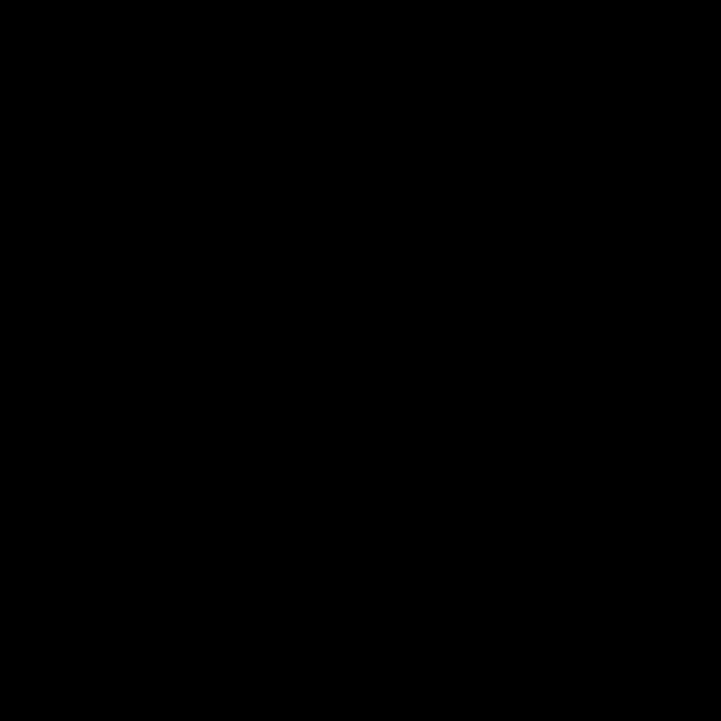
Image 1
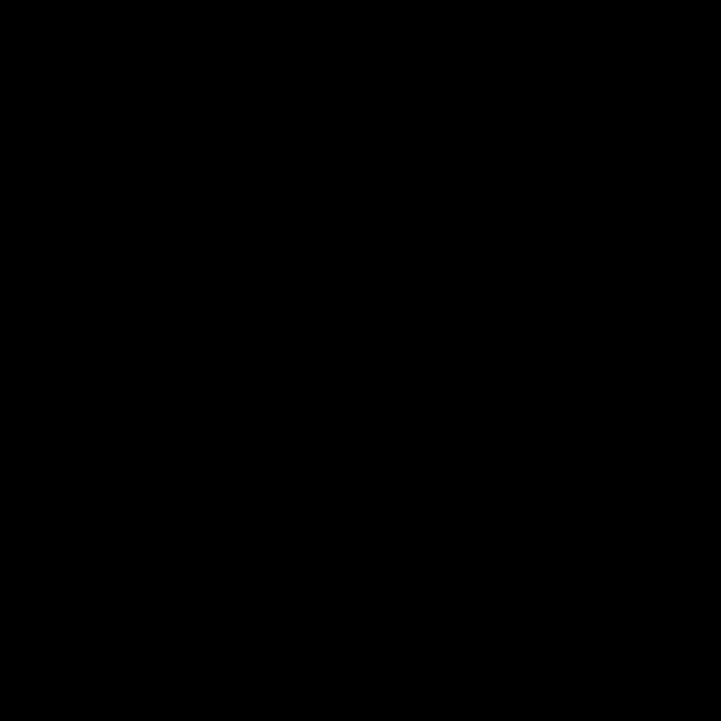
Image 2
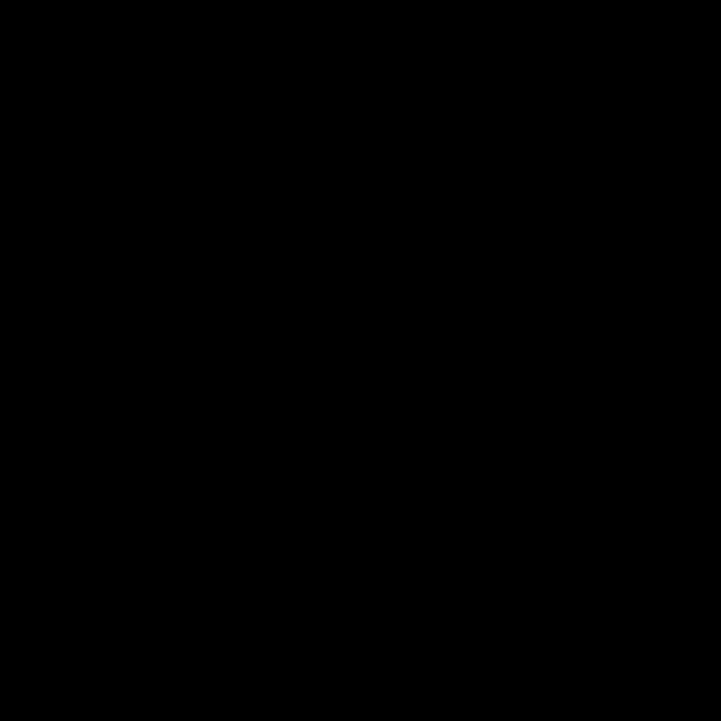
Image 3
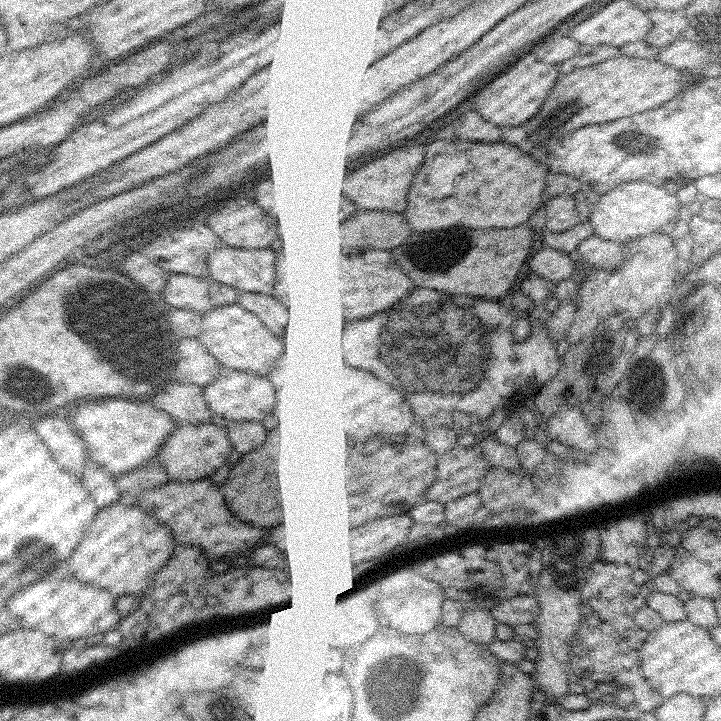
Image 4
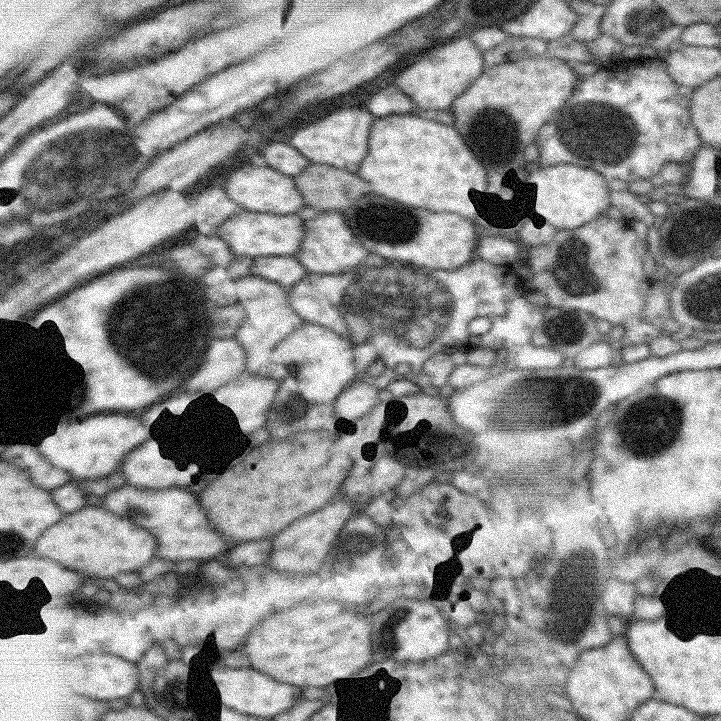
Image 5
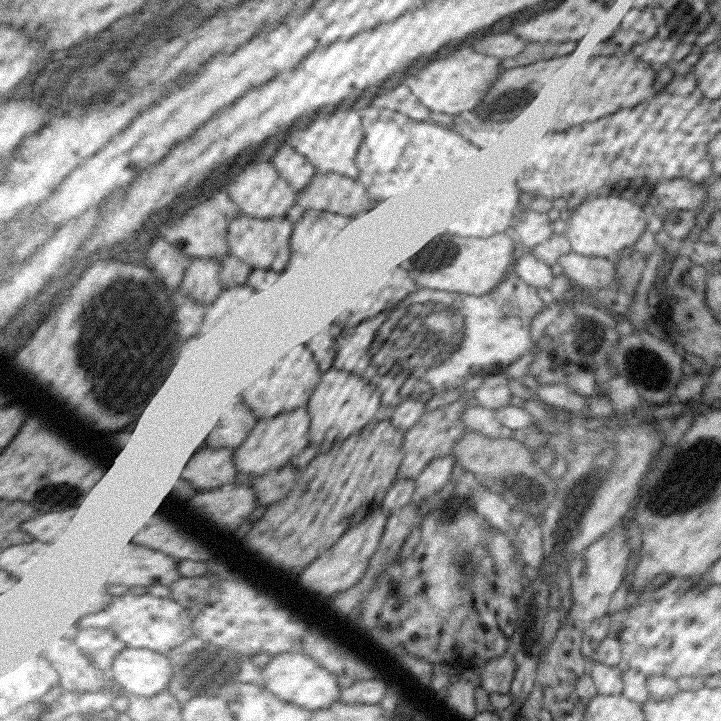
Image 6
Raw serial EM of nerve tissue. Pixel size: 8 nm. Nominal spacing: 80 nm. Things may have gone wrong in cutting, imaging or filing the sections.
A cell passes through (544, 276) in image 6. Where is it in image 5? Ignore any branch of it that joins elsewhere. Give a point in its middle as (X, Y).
(498, 250)

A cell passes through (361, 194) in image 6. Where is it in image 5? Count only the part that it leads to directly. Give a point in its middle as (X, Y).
(327, 188)

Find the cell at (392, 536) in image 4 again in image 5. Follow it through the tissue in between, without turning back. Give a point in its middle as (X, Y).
(302, 547)

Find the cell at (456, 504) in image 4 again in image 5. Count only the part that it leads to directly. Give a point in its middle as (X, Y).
(387, 471)

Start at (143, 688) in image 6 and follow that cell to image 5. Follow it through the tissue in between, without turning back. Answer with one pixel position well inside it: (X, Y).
(104, 678)

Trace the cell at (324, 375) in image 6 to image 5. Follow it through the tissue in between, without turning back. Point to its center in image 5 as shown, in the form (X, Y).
(311, 366)

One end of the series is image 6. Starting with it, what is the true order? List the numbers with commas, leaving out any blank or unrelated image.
6, 4, 5

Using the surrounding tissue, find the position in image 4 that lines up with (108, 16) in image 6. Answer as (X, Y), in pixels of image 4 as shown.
(120, 51)

